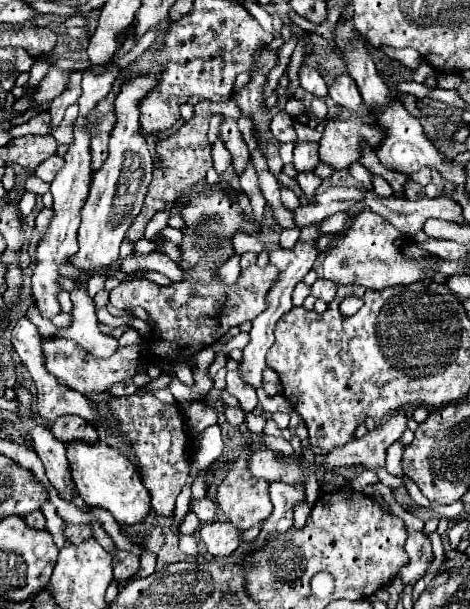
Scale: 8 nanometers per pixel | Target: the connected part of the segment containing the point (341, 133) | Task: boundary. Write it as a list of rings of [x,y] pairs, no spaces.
[[[341,119],[341,123],[327,123],[321,139],[321,161],[333,169],[347,169],[353,161],[361,159],[365,145],[377,149],[385,131],[377,125],[367,125],[361,119]]]

